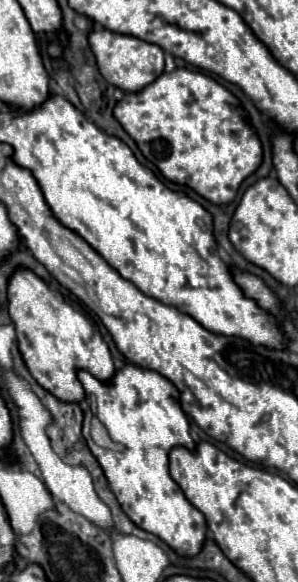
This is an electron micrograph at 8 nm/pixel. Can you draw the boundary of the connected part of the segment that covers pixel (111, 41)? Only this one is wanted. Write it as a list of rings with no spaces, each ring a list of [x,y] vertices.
[[[96,27],[94,33],[90,33],[88,41],[90,41],[90,49],[96,57],[96,63],[98,63],[102,77],[108,83],[112,83],[124,91],[140,91],[150,81],[160,77],[164,71],[164,51],[158,45],[146,43],[138,37],[120,35],[120,33],[114,33],[110,29]]]

